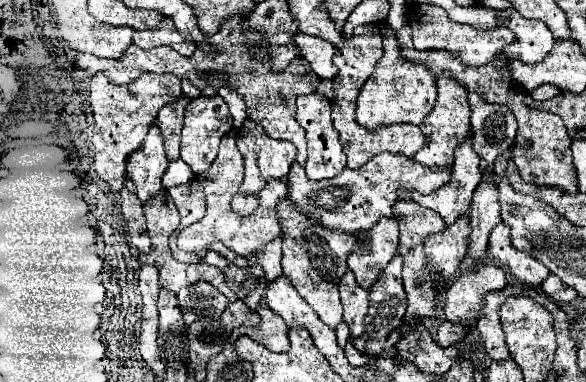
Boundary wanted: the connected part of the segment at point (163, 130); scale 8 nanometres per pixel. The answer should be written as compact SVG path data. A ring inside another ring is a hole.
M180 97L178 103L164 107L156 117L156 127L166 143L166 157L168 161L180 159L180 129L184 119L184 107L188 103L188 97Z

